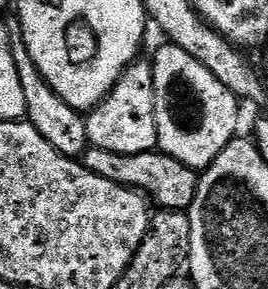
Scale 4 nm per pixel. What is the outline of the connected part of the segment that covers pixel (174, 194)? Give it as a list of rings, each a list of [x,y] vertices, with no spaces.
[[[88,147],[81,162],[100,178],[109,178],[109,182],[117,182],[146,194],[156,205],[159,203],[160,209],[172,208],[178,212],[190,209],[195,200],[195,192],[199,189],[200,173],[196,169],[185,166],[158,150],[141,154],[113,154],[113,150]]]

